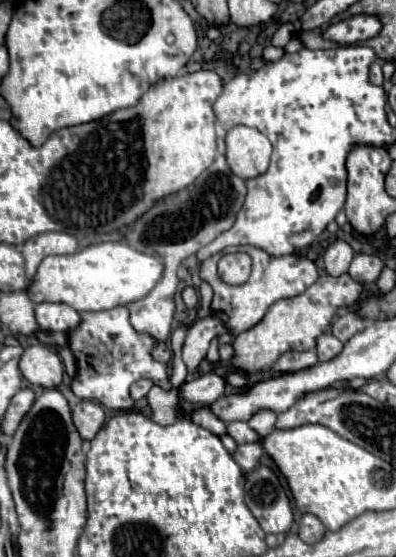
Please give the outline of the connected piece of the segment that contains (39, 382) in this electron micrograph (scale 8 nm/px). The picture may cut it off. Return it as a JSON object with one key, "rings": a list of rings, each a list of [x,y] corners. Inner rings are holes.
{"rings":[[[43,343],[27,347],[19,367],[31,385],[43,389],[55,389],[63,381],[63,361],[59,353]]]}

